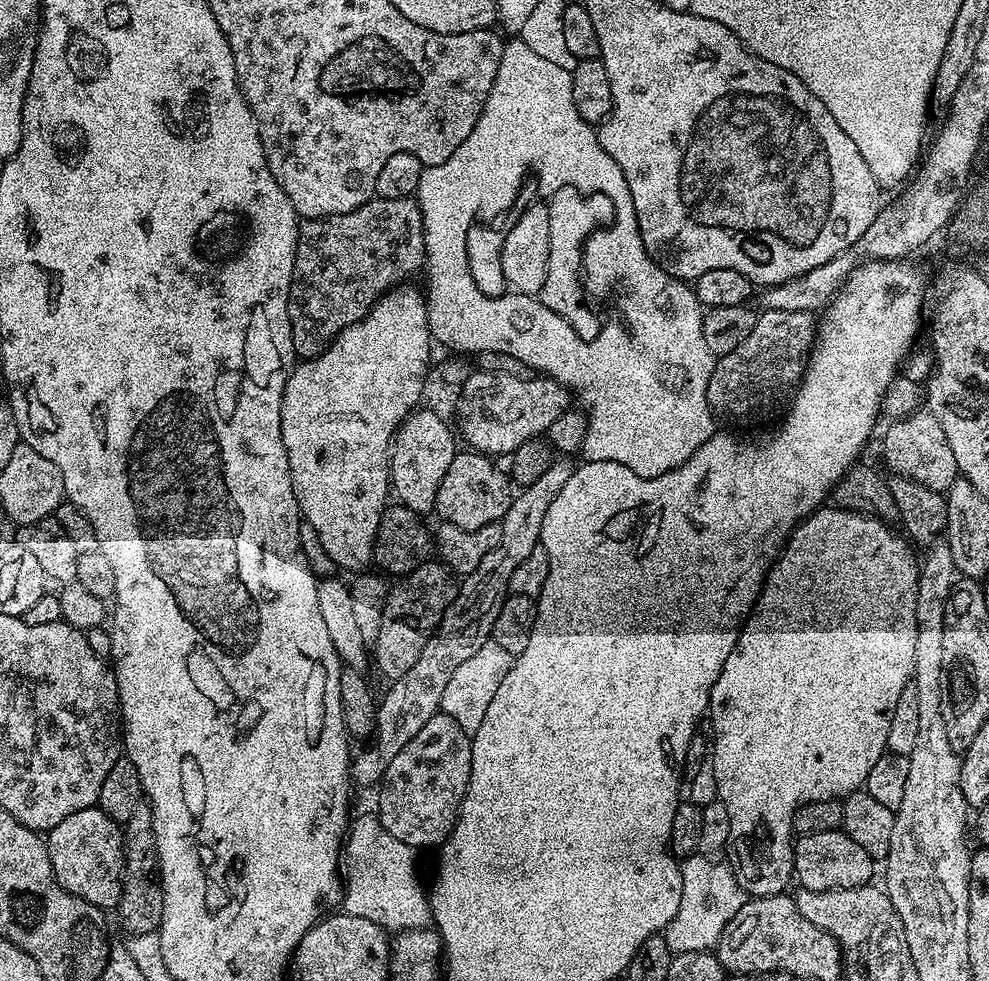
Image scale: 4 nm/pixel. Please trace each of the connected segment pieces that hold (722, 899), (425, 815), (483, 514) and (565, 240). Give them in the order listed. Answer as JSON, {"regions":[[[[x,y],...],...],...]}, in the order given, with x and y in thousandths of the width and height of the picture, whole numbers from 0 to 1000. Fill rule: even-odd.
{"regions":[[[[725,813],[722,818],[711,821],[710,854],[707,871],[701,871],[688,881],[690,891],[690,922],[686,924],[686,932],[675,941],[670,954],[673,964],[677,964],[680,972],[685,970],[715,970],[723,967],[733,944],[750,928],[754,910],[746,903],[746,895],[735,880],[723,881],[712,873],[724,873],[733,867],[738,854],[738,830],[734,830],[734,822]]],[[[443,728],[398,769],[398,777],[390,785],[383,800],[386,842],[402,858],[411,858],[422,866],[440,865],[452,856],[465,831],[465,819],[475,797],[477,752],[459,736],[459,732]]],[[[462,460],[459,471],[455,471],[455,479],[451,479],[451,487],[447,487],[447,495],[443,497],[440,525],[445,525],[444,529],[448,533],[458,534],[467,540],[483,540],[483,536],[495,536],[509,530],[512,520],[520,509],[520,501],[518,502],[519,494],[512,484],[511,478],[509,481],[508,478],[502,477],[502,473],[503,470],[498,466],[491,465],[487,461]]],[[[570,190],[564,195],[555,199],[553,210],[556,218],[556,257],[553,269],[553,279],[549,294],[545,298],[544,305],[553,312],[554,315],[568,314],[568,281],[578,279],[578,265],[576,261],[572,263],[572,257],[576,257],[577,252],[589,253],[589,246],[585,244],[584,236],[594,239],[602,235],[605,231],[610,231],[618,227],[621,221],[621,211],[617,202],[612,201],[608,196],[592,197],[582,191]]]]}

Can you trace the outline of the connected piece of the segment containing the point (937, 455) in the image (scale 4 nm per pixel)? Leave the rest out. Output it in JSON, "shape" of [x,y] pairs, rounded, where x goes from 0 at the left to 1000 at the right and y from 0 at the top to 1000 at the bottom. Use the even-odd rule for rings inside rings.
{"shape":[[[937,418],[925,420],[911,428],[901,429],[894,440],[894,469],[905,484],[928,491],[945,502],[958,503],[969,488],[971,476],[965,471],[965,459],[957,451],[957,441],[948,434],[948,426]]]}

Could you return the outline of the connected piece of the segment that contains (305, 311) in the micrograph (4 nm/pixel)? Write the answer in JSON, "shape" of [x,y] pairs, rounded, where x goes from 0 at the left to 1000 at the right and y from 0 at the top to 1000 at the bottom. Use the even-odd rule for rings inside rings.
{"shape":[[[418,201],[401,204],[377,202],[345,220],[308,223],[303,228],[303,238],[299,244],[299,270],[295,276],[295,291],[291,301],[295,348],[300,364],[309,368],[324,362],[346,335],[371,322],[384,303],[395,294],[416,286],[413,284],[424,273],[426,276],[430,269],[427,214]]]}

